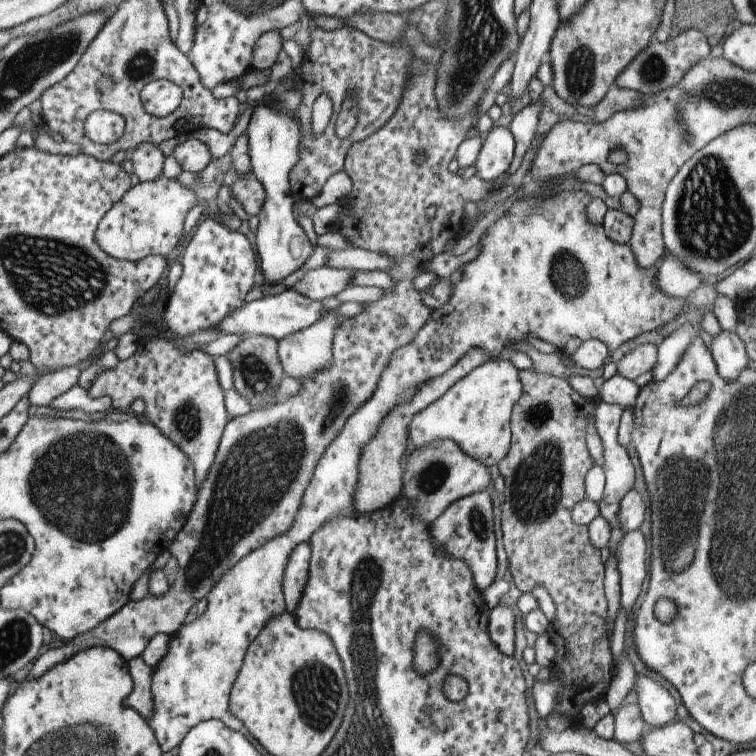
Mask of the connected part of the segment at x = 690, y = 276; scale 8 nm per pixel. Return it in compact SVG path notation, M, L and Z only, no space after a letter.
M664 253L657 269L655 280L658 289L670 297L685 299L702 284L702 276L686 269L671 253Z

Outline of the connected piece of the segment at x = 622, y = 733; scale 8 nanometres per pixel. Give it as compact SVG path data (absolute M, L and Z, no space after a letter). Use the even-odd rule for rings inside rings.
M628 703L618 708L614 717L613 740L617 742L639 741L647 730L647 724L642 719L638 704Z

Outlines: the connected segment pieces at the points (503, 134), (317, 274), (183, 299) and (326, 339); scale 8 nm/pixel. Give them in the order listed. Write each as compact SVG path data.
M495 127L485 134L476 156L475 176L482 181L501 179L514 155L514 140L507 127Z
M327 266L310 269L293 286L293 289L314 301L331 298L339 294L345 287L351 286L349 280L354 272Z
M206 214L206 217L195 228L187 245L181 248L178 260L181 263L182 271L177 282L171 288L171 294L165 302L161 316L161 322L178 336L187 336L187 334L195 334L198 330L217 327L224 316L244 303L245 294L258 281L257 262L249 240L237 231L224 228L223 225L215 221L213 214Z
M332 309L311 326L277 341L276 353L285 375L303 380L305 377L312 377L316 372L326 369L330 365L332 359L332 338L334 329L337 326L336 319L337 314Z

